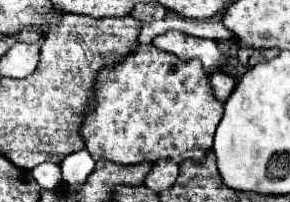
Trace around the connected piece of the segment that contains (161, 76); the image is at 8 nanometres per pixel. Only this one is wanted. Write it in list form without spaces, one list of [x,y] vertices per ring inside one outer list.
[[[137,45],[137,49],[121,63],[99,71],[93,89],[93,103],[83,119],[79,135],[95,161],[107,159],[117,165],[137,165],[143,161],[157,163],[159,159],[171,159],[173,163],[193,159],[195,163],[201,163],[213,147],[213,135],[221,117],[223,103],[215,99],[209,73],[205,73],[199,59],[179,61],[175,55],[153,45]]]

